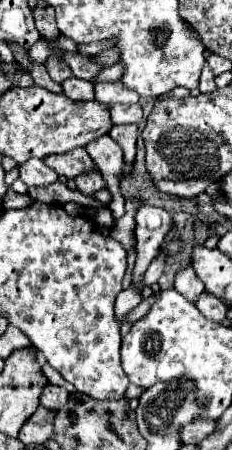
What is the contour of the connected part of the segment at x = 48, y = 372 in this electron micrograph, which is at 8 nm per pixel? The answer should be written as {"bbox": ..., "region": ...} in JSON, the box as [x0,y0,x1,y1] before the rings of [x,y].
{"bbox":[42,363,75,394],"region":[[[48,363],[43,365],[42,371],[46,378],[48,379],[48,382],[54,385],[58,385],[60,387],[64,387],[70,394],[75,392],[75,387],[68,383],[61,375],[54,369],[52,366],[50,366]]]}

